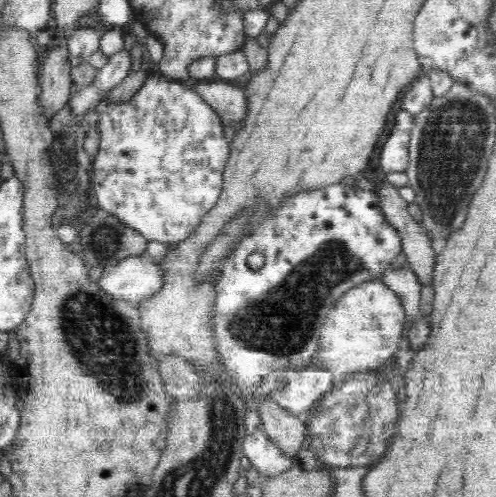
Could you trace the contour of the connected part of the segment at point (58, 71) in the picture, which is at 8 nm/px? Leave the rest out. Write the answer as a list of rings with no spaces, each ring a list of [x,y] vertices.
[[[54,36],[48,49],[48,55],[44,60],[39,83],[41,102],[43,104],[45,118],[49,120],[56,116],[69,102],[72,92],[71,70],[68,56],[71,56],[67,47],[66,36]]]

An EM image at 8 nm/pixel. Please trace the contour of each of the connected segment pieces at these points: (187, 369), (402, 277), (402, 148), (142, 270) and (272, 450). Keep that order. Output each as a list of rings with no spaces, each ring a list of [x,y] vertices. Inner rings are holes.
[[[166,356],[159,362],[159,372],[162,374],[166,392],[173,395],[195,395],[198,377],[190,363],[179,356]]]
[[[406,266],[402,268],[388,268],[380,276],[380,280],[393,290],[400,298],[405,311],[404,335],[410,331],[412,324],[421,316],[420,288],[418,277],[413,270]]]
[[[402,110],[396,114],[394,128],[380,152],[380,166],[384,172],[405,172],[409,165],[409,142],[414,115]]]
[[[138,254],[105,268],[97,282],[114,299],[137,304],[162,288],[163,276],[152,258],[146,254]]]
[[[258,427],[254,434],[244,438],[242,452],[250,461],[251,466],[254,466],[261,474],[262,480],[268,475],[290,470],[297,463],[296,458],[290,458],[286,456],[286,453],[279,452],[278,447],[261,427]]]

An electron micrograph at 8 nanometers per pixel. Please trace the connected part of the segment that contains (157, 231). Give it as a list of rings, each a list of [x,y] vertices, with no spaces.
[[[164,76],[148,77],[144,86],[126,103],[113,102],[107,96],[95,110],[99,115],[101,136],[91,176],[96,204],[149,241],[171,245],[184,240],[197,228],[222,192],[224,166],[230,148],[224,138],[220,114],[202,99],[191,83]]]

